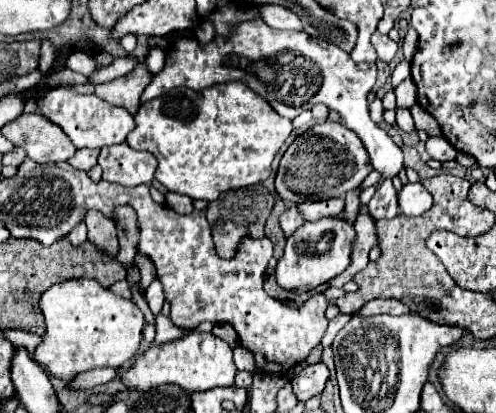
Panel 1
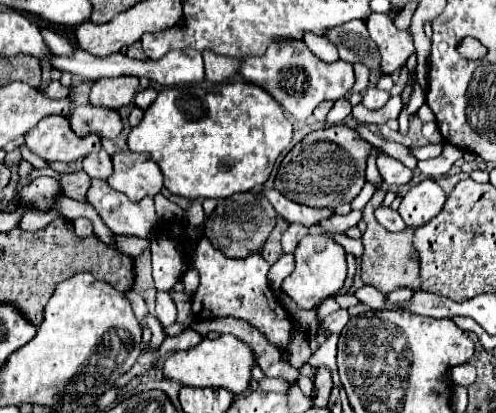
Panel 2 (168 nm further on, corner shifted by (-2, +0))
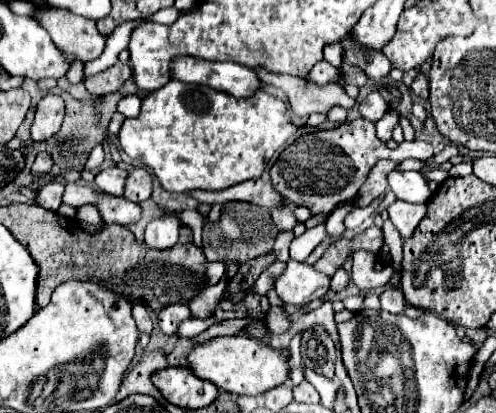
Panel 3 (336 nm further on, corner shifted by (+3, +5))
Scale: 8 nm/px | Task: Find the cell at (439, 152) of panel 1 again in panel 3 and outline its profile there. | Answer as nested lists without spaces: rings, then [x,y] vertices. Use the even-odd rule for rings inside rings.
[[[357,118],[353,122],[343,122],[333,130],[319,130],[303,134],[295,140],[295,144],[287,146],[277,162],[273,164],[271,184],[273,188],[291,204],[309,208],[311,216],[329,216],[339,204],[355,200],[359,188],[367,180],[371,168],[379,160],[403,162],[407,158],[429,160],[433,156],[431,144],[423,140],[401,142],[395,150],[389,150],[385,142],[381,142],[375,134],[375,124]]]

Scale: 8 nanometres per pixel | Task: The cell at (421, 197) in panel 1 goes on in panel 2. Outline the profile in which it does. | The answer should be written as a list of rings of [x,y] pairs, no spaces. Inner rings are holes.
[[[424,179],[404,195],[398,213],[408,227],[422,227],[442,211],[444,201],[446,197],[438,183],[432,179]]]

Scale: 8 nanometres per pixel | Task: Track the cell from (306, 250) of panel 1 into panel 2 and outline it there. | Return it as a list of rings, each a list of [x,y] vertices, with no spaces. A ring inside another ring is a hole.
[[[322,231],[316,235],[306,235],[296,251],[294,251],[294,271],[284,279],[282,289],[286,295],[290,295],[302,309],[314,309],[322,303],[322,299],[336,295],[346,279],[346,251],[340,243],[332,239],[330,233]]]

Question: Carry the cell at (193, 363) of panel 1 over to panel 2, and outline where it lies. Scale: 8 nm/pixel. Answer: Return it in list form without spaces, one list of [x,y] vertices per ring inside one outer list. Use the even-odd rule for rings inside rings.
[[[220,335],[218,339],[204,337],[196,347],[186,351],[176,351],[164,361],[164,377],[178,381],[186,387],[214,387],[214,389],[228,389],[234,395],[248,389],[248,381],[252,379],[252,365],[254,365],[252,349],[236,339],[234,335]]]

